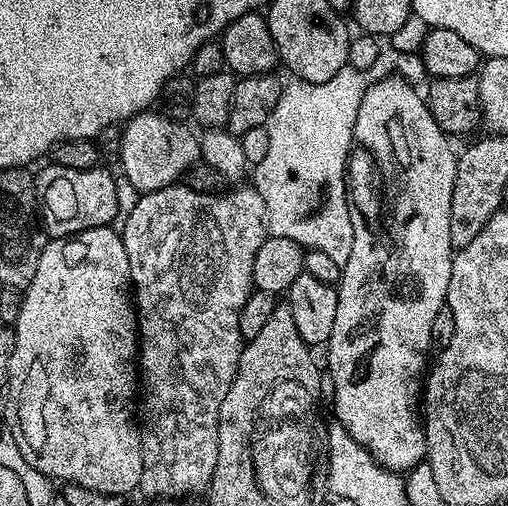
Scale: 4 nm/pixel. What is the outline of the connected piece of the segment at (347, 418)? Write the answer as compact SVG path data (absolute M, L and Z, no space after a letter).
M386 75L381 80L376 81L373 85L367 87L367 91L363 95L363 103L359 103L359 115L355 119L355 131L353 132L353 148L349 155L349 164L347 166L347 188L345 194L347 195L347 203L349 204L349 214L351 215L351 231L353 232L353 242L351 243L351 259L347 259L347 263L343 266L343 272L341 274L341 280L336 286L337 290L337 310L335 311L335 327L331 327L331 335L327 342L327 350L329 349L329 373L327 369L327 377L333 380L333 405L337 408L335 413L336 420L340 421L344 425L345 429L353 438L355 438L361 446L366 449L367 452L378 463L384 467L384 469L391 469L394 471L408 471L414 469L416 465L422 464L426 460L425 455L425 427L423 424L423 413L419 408L419 402L423 397L423 374L427 369L427 362L430 360L429 349L433 345L431 339L431 323L435 323L435 315L439 315L439 311L446 308L445 296L447 295L447 283L451 283L451 263L453 262L454 248L451 243L451 191L455 187L455 171L457 170L458 154L453 153L453 149L449 146L450 138L446 133L441 130L439 123L435 123L435 119L431 115L426 98L421 97L404 81L404 76L401 75Z

